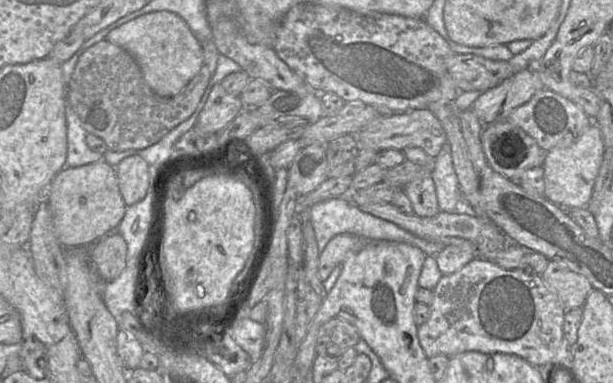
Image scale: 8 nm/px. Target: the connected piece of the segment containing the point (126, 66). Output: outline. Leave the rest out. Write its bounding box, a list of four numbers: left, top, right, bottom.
[67,39,211,150]

